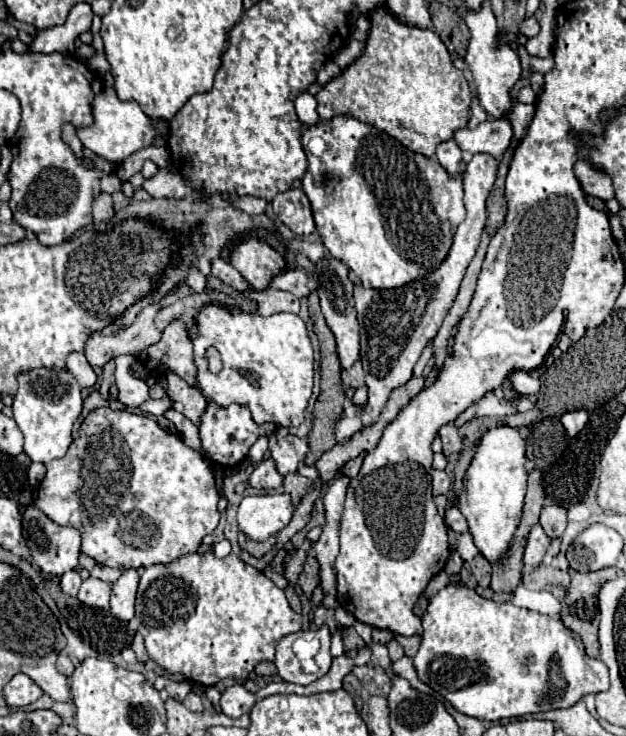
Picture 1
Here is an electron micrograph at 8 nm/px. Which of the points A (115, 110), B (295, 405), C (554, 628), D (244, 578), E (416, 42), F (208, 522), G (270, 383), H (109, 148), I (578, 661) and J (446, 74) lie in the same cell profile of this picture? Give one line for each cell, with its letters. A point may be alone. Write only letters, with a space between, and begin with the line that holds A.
A H
B G
C I
D
E J
F

